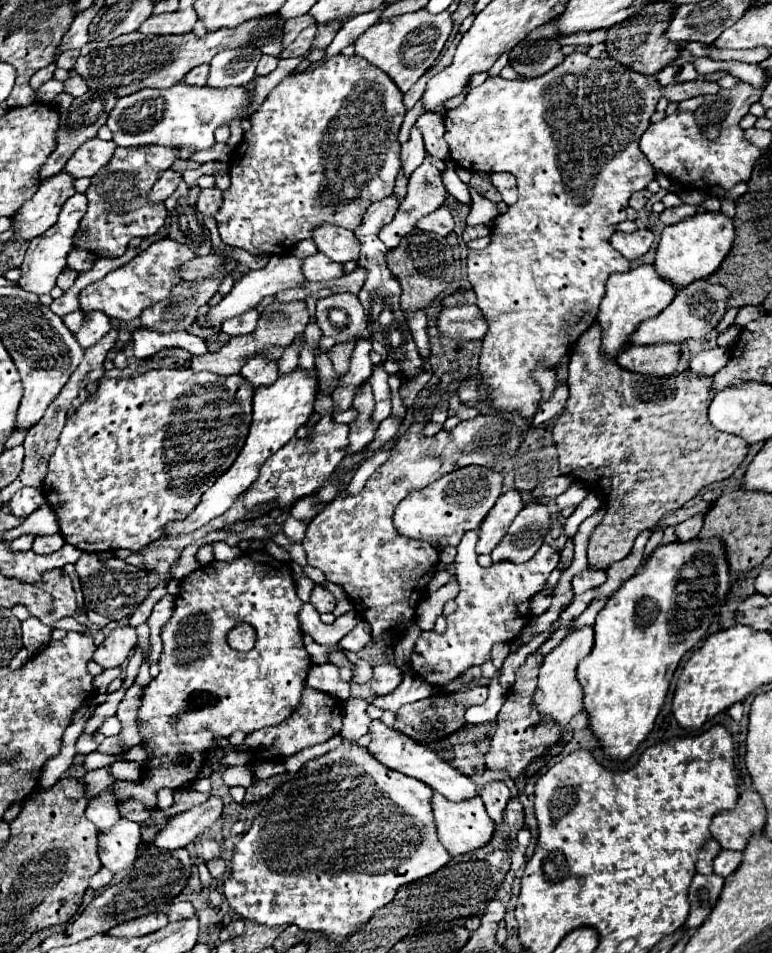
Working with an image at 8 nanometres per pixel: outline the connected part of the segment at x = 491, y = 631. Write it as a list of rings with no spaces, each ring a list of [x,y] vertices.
[[[481,527],[467,531],[457,545],[457,581],[459,595],[455,597],[457,611],[447,617],[447,629],[443,633],[423,631],[411,653],[411,669],[435,687],[445,687],[453,679],[461,677],[469,667],[481,665],[489,659],[491,647],[495,643],[513,641],[519,629],[529,621],[529,599],[541,591],[549,573],[559,563],[559,553],[543,543],[539,551],[527,563],[493,563],[483,569],[477,563],[475,545]]]

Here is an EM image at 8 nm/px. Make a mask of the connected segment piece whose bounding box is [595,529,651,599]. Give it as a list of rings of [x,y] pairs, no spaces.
[[[645,529],[639,533],[639,537],[635,539],[635,545],[633,549],[629,551],[629,555],[617,563],[613,563],[609,569],[607,569],[607,581],[599,587],[595,587],[595,599],[601,599],[601,597],[607,597],[611,595],[613,591],[619,589],[619,585],[623,585],[629,577],[635,575],[635,571],[641,567],[643,563],[643,549],[645,549],[645,543],[647,539],[651,537],[651,529]]]

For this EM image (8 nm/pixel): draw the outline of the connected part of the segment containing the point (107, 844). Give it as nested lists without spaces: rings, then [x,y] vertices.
[[[121,817],[109,831],[99,833],[99,857],[103,867],[119,873],[133,865],[139,853],[141,825]]]

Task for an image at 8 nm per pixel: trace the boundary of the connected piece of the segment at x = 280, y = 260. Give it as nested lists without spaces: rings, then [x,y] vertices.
[[[291,253],[273,255],[263,269],[251,269],[251,271],[243,273],[241,279],[235,281],[233,289],[221,299],[221,303],[217,303],[215,307],[209,309],[209,313],[205,315],[205,323],[207,323],[207,327],[217,327],[217,329],[219,329],[225,319],[231,319],[231,317],[237,317],[237,315],[245,313],[245,311],[251,311],[253,307],[257,307],[257,303],[259,303],[263,297],[275,295],[275,293],[279,293],[281,289],[297,287],[297,285],[301,285],[303,281],[305,281],[305,279],[303,279],[303,273],[301,273],[301,259],[293,257]]]

